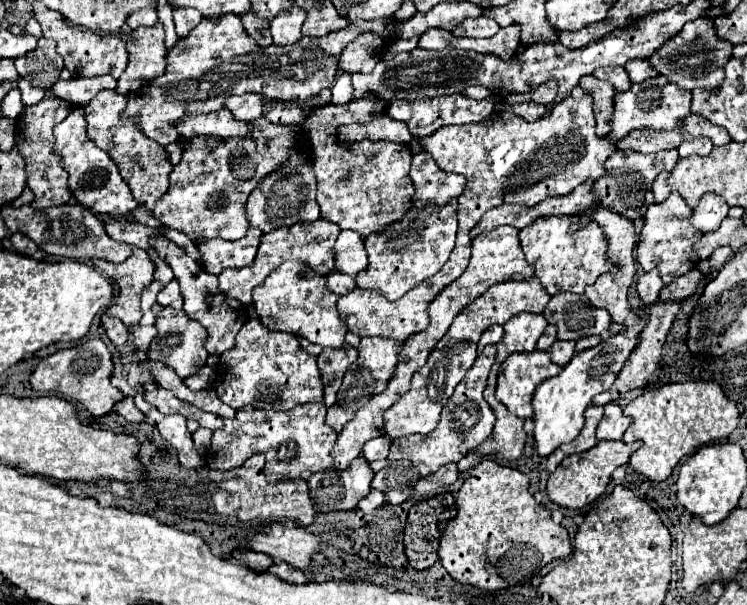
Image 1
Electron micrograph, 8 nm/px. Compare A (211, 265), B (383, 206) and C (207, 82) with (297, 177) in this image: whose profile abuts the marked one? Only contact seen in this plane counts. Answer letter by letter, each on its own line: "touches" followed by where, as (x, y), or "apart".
A: touches (257, 228)
B: touches (316, 187)
C: apart

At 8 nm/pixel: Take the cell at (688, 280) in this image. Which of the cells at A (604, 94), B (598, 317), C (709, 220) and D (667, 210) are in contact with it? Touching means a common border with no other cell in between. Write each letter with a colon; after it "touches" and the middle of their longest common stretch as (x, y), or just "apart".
A: apart
B: apart
C: apart
D: touches (680, 276)

